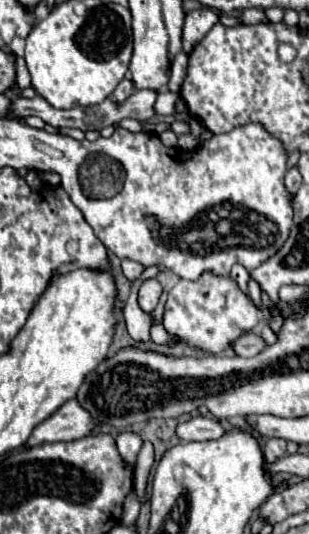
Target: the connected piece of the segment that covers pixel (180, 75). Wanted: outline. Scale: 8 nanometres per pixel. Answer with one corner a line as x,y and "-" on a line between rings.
178,54
172,62
172,74
170,74
170,82
168,82
168,90
178,92
181,88
184,78
186,76
186,54

